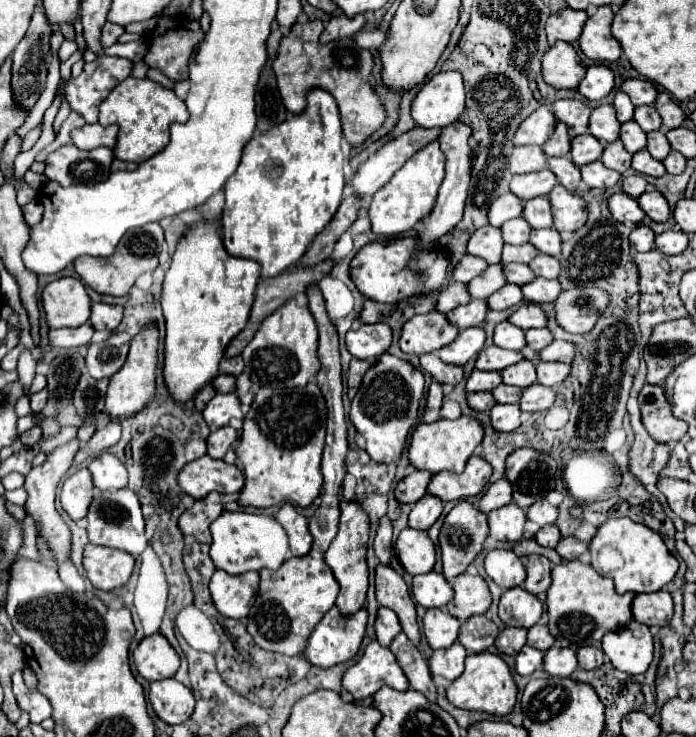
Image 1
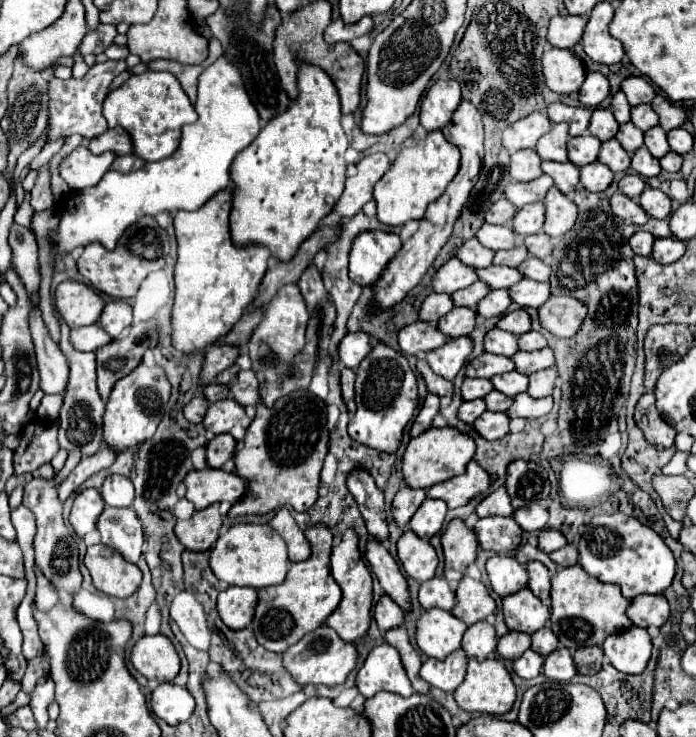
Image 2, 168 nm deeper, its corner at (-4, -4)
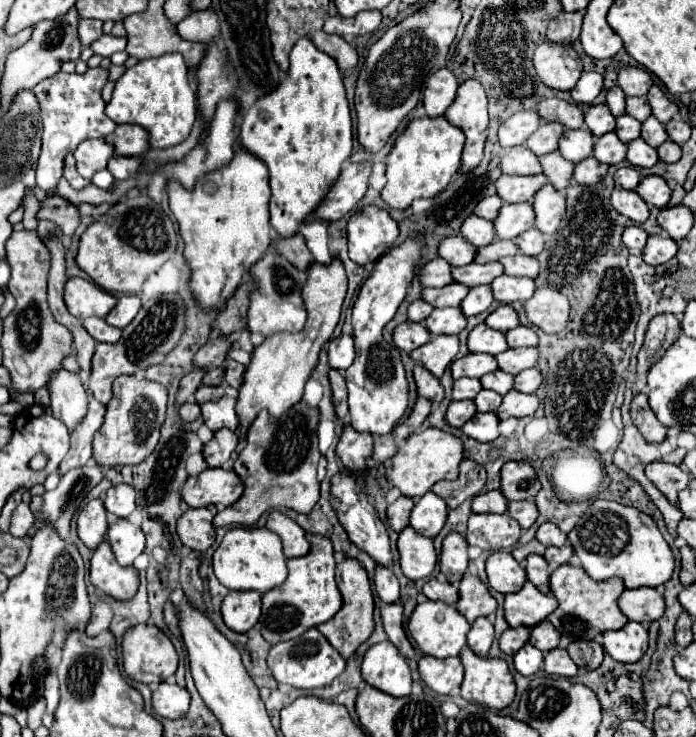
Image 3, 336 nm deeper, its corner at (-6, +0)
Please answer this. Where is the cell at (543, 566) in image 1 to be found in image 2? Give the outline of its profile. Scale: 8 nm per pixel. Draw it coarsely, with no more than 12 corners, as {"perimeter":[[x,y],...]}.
{"perimeter":[[529,562],[531,592],[549,602],[551,574],[541,562]]}

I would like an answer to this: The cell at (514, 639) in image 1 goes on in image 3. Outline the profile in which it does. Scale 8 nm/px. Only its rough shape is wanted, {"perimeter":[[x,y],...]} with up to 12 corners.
{"perimeter":[[507,628],[499,638],[503,654],[517,654],[529,640],[529,628]]}

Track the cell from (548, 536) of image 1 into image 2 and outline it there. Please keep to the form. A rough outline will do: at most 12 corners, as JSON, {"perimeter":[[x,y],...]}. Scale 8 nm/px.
{"perimeter":[[559,530],[539,532],[539,548],[547,554],[567,544]]}

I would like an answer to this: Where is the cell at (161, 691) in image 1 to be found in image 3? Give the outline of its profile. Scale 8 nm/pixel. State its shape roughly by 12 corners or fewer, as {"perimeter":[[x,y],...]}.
{"perimeter":[[161,682],[153,692],[155,714],[179,720],[191,696],[179,684]]}

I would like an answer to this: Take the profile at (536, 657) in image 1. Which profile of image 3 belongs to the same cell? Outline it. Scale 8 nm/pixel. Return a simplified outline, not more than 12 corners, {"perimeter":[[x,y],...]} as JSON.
{"perimeter":[[525,644],[515,654],[515,668],[523,676],[535,674],[543,652]]}

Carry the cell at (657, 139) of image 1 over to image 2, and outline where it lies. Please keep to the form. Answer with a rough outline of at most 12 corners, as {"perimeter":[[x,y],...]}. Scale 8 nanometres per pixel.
{"perimeter":[[661,126],[645,132],[645,148],[663,158],[669,152],[667,134]]}

